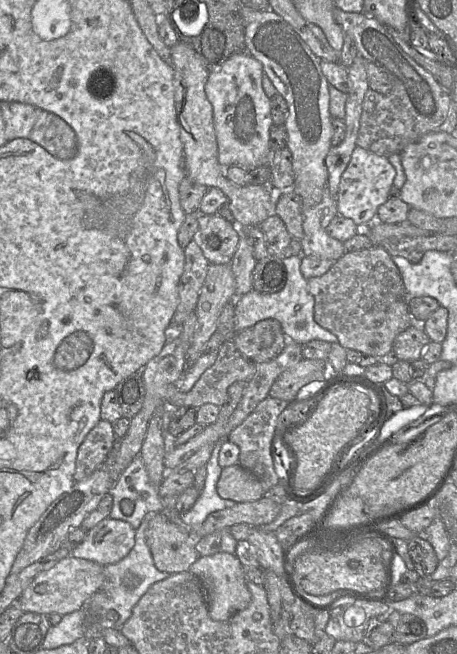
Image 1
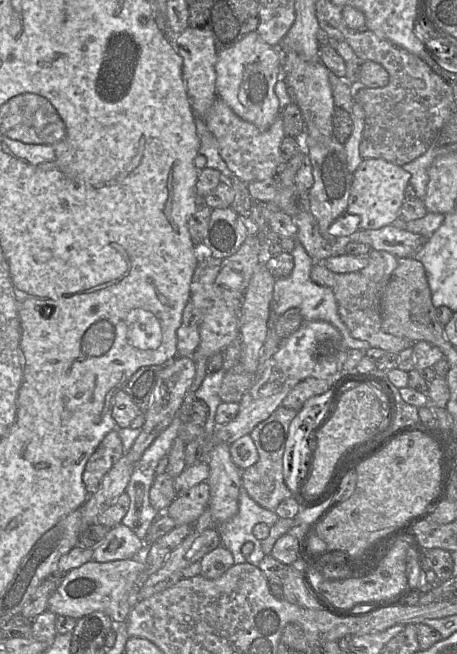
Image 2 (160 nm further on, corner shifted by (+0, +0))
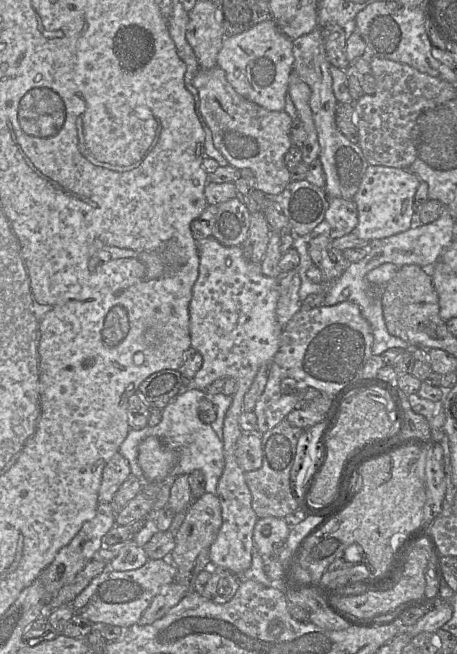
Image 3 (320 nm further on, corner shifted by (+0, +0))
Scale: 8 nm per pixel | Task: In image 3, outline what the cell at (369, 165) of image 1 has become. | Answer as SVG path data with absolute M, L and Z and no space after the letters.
M368 165L353 197L358 224L352 231L364 240L380 240L407 231L414 215L414 196L421 180L407 169Z

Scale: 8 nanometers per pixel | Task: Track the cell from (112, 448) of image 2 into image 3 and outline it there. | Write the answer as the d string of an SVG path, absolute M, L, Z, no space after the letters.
M118 451L106 463L98 491L99 503L111 503L122 483L131 474L126 458Z

